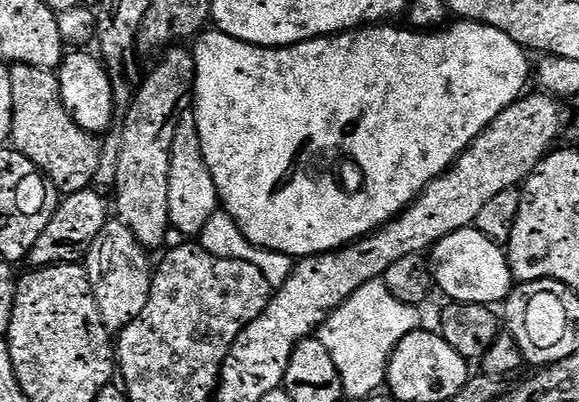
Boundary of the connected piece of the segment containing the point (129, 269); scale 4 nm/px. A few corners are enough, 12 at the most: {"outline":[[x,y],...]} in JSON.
{"outline":[[107,223],[86,256],[100,322],[123,331],[154,274],[129,227]]}

